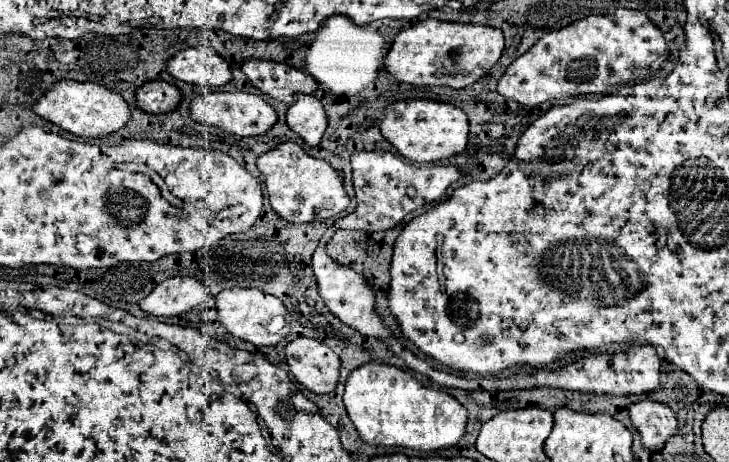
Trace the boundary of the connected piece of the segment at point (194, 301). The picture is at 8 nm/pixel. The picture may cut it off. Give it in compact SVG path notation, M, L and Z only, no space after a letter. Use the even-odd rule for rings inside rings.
M169 278L153 288L149 296L139 300L139 308L151 316L179 316L193 310L207 298L207 286L195 278Z

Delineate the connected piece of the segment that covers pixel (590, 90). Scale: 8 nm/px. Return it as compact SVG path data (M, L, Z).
M619 8L613 16L589 16L561 30L547 32L505 70L497 82L497 92L523 106L537 106L567 96L607 94L627 84L633 78L633 68L645 68L665 52L661 30L643 12Z

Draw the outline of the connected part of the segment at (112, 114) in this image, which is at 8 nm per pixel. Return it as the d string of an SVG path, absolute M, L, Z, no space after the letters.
M61 80L59 84L55 84L55 88L51 88L51 92L47 92L35 104L33 110L41 118L63 128L65 132L71 132L71 134L83 136L83 138L103 138L107 134L119 132L131 120L131 110L127 106L127 102L123 100L123 96L119 96L99 84L93 84L93 82Z

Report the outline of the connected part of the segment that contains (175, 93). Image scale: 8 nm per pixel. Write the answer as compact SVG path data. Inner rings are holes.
M153 80L139 88L137 106L147 114L171 112L181 104L181 90L169 82Z

